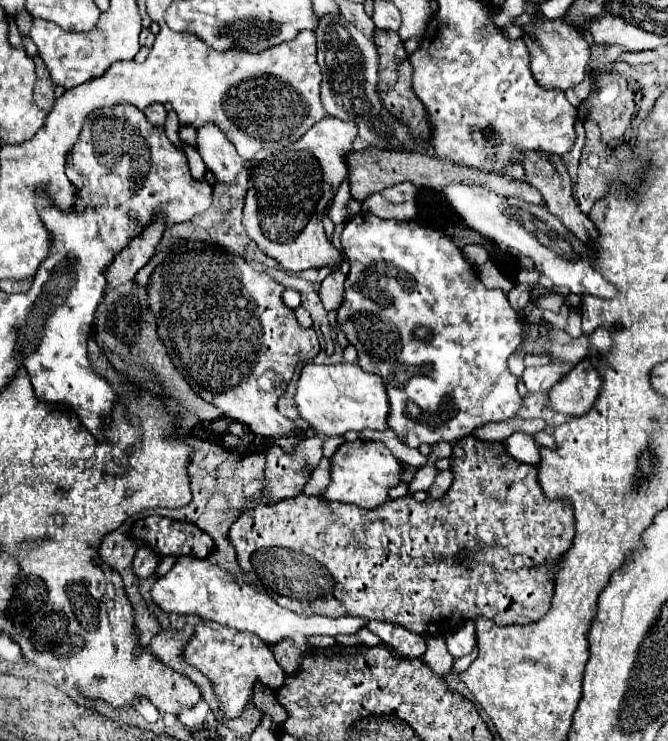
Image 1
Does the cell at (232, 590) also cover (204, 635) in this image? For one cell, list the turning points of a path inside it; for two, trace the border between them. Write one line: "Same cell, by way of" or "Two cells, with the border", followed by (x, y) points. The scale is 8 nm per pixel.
Two cells, with the border (204, 620), (215, 621), (224, 627), (231, 627), (238, 631), (253, 633), (262, 639), (266, 645), (270, 646)

